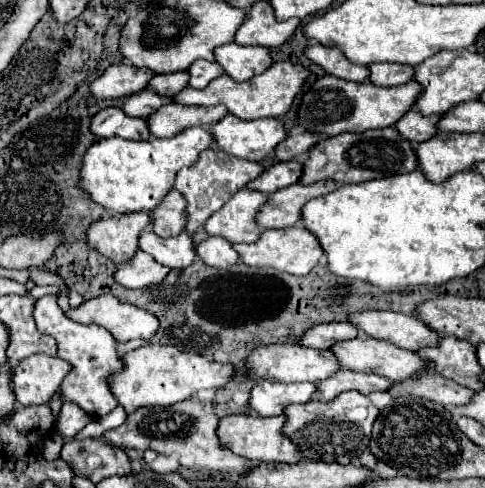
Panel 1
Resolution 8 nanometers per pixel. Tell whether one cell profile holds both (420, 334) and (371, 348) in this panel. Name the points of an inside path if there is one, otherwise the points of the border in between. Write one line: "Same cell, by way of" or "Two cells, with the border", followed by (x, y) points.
Two cells, with the border (360, 335), (365, 335), (368, 337), (373, 337), (374, 339), (387, 341), (396, 345), (396, 347), (401, 347), (402, 349), (417, 352)

